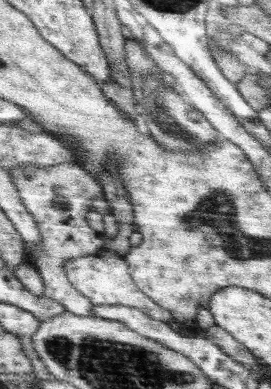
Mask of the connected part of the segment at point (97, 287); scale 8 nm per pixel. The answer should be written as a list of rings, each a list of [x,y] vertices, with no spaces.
[[[104,249],[98,250],[98,254],[90,254],[90,256],[82,256],[82,258],[68,260],[68,262],[64,264],[63,271],[67,274],[68,282],[76,287],[76,290],[87,295],[95,305],[122,305],[137,308],[144,314],[150,316],[150,318],[164,322],[168,322],[174,318],[171,314],[171,310],[158,306],[154,300],[147,294],[144,294],[138,286],[136,286],[123,258],[118,258],[118,256],[114,256],[114,254],[108,254]]]

